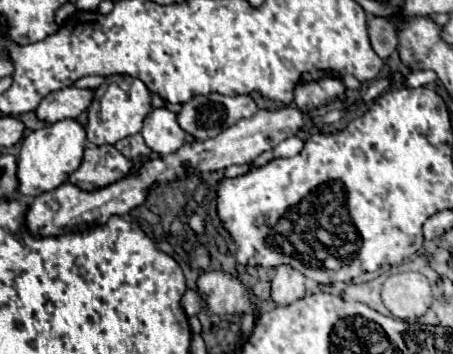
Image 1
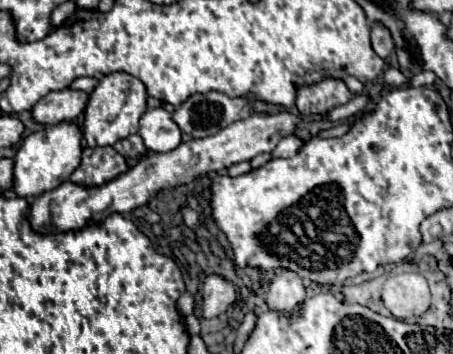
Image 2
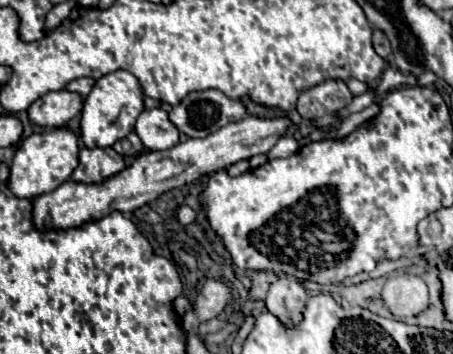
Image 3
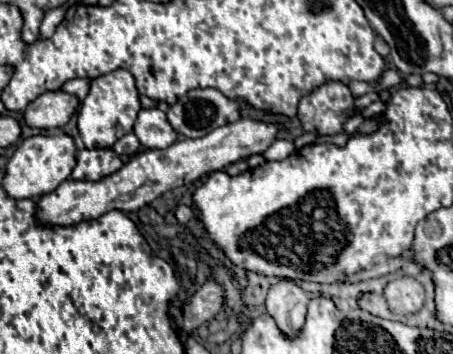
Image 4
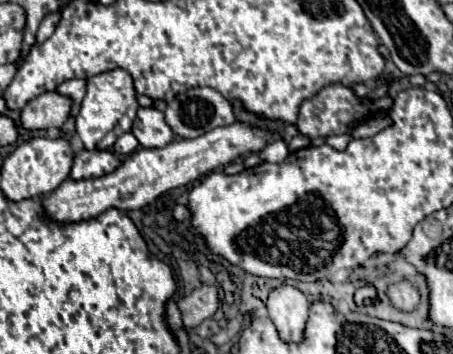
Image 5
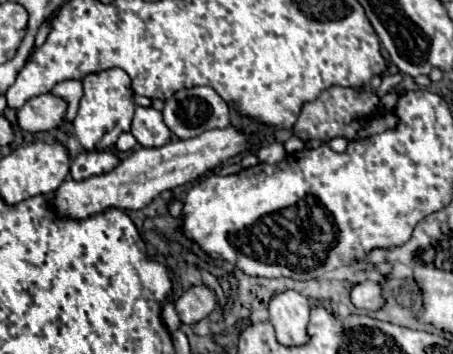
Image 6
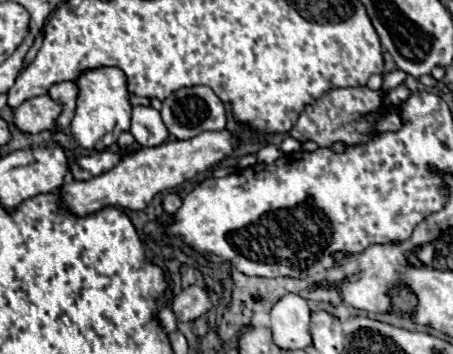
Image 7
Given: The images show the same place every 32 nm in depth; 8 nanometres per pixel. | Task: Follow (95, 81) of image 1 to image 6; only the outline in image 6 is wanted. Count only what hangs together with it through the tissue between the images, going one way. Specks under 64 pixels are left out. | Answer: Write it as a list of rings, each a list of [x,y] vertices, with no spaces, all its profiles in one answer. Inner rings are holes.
[[[66,80],[66,82],[60,82],[52,88],[52,94],[66,100],[68,108],[66,108],[66,114],[64,114],[64,120],[62,124],[68,124],[74,120],[76,112],[78,112],[78,102],[80,102],[80,96],[82,96],[82,84],[80,80]]]

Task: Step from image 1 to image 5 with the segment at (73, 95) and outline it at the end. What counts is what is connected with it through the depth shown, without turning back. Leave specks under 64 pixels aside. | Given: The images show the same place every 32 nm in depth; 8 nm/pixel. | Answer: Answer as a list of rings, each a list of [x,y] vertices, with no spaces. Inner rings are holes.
[[[56,92],[40,94],[20,110],[20,124],[26,130],[62,128],[62,124],[68,120],[70,106],[72,102],[66,96]]]

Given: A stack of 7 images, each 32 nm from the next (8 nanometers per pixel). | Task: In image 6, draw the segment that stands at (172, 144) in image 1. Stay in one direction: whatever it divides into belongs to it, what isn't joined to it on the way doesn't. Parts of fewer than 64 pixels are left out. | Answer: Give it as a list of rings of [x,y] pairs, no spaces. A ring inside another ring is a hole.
[[[136,106],[134,118],[132,118],[132,130],[134,138],[140,146],[152,148],[152,146],[164,146],[170,140],[170,130],[162,120],[162,112],[144,106]]]

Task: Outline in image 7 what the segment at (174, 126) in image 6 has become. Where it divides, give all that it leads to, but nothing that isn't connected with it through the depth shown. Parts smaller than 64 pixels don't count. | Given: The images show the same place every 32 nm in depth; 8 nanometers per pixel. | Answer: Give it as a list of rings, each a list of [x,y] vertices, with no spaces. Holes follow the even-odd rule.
[[[190,86],[190,88],[180,88],[180,90],[172,92],[168,98],[164,98],[160,114],[164,118],[168,132],[178,140],[194,138],[206,130],[224,130],[224,126],[226,126],[224,104],[208,86]]]

